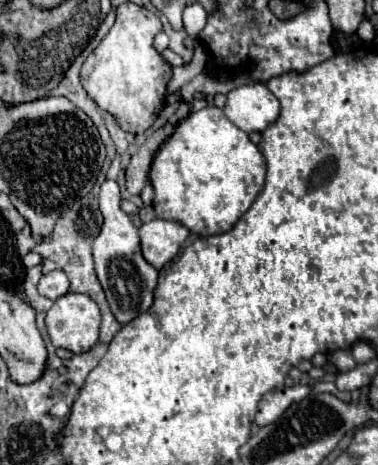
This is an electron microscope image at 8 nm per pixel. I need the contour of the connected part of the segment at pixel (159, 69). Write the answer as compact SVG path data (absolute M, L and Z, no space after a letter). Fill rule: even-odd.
M132 2L118 6L112 30L90 54L80 72L82 86L98 108L110 112L118 126L132 134L144 134L156 122L164 106L166 86L172 78L170 64L152 46L158 32L162 32L162 22L156 14Z

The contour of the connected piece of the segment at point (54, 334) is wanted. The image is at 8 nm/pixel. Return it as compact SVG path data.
M68 292L62 298L54 302L54 306L46 314L46 328L50 334L50 340L56 348L66 348L74 354L88 352L96 342L100 334L100 308L98 304L86 296L86 294L76 294Z

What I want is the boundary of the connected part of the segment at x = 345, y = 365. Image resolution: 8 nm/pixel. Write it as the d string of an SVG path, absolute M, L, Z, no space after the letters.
M336 350L336 352L332 352L332 354L328 356L328 360L330 360L340 372L348 372L348 370L352 370L352 368L356 366L350 350Z

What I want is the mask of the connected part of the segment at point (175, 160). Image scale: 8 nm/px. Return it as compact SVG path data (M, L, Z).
M210 106L190 112L174 134L160 146L152 168L150 182L154 188L156 218L180 222L192 234L224 234L250 208L264 186L266 160L250 142L248 134L236 128L220 108Z

